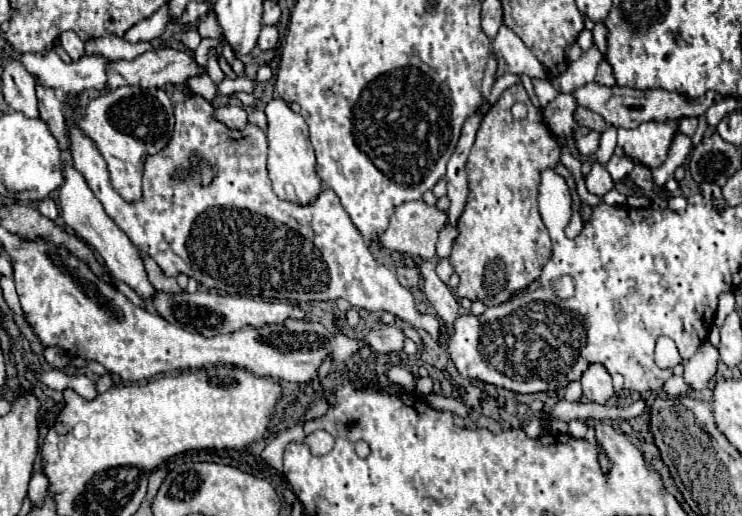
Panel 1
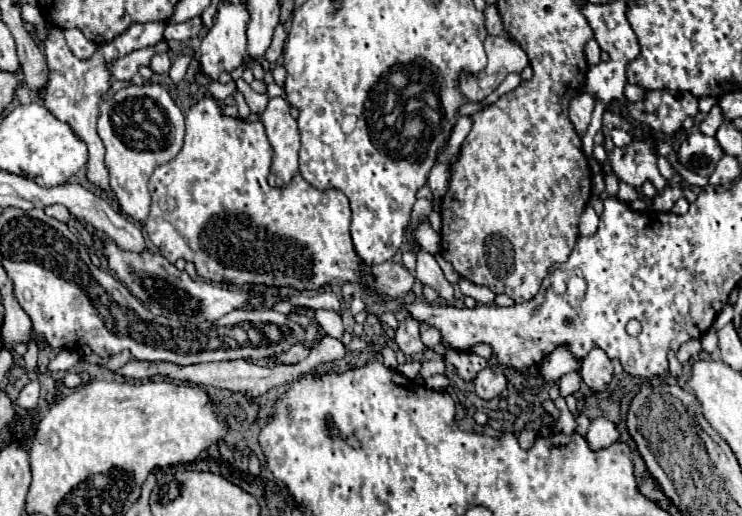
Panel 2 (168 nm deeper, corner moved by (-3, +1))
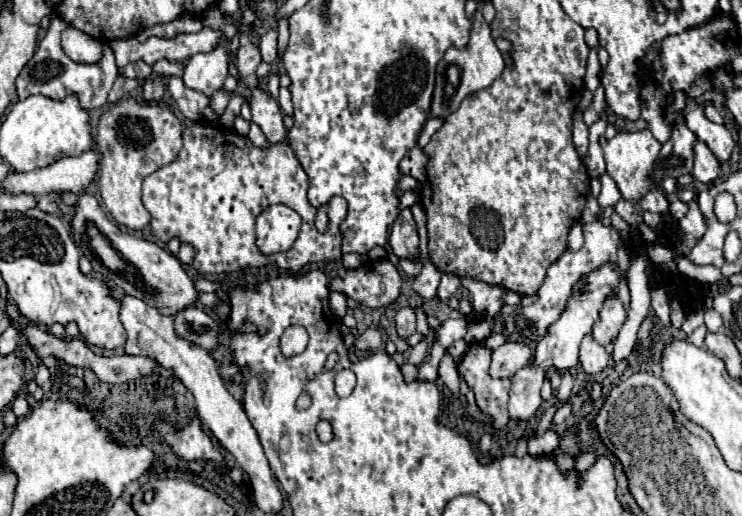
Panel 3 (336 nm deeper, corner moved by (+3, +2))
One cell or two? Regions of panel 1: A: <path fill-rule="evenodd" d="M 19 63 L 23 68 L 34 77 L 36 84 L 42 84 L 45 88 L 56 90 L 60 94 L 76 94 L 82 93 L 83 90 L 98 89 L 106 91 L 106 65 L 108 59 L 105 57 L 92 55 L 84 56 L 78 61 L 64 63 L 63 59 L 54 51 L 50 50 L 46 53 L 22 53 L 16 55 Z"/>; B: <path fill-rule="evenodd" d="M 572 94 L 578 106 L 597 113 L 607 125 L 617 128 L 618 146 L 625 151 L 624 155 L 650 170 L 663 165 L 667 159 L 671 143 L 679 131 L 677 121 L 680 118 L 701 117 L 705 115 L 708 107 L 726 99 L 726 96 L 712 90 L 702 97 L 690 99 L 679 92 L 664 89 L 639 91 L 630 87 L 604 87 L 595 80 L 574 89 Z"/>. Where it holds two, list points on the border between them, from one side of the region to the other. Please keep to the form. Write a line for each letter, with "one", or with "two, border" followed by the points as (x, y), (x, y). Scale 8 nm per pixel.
A: one
B: two, border (676, 122), (647, 120), (632, 128), (621, 126), (617, 128)

